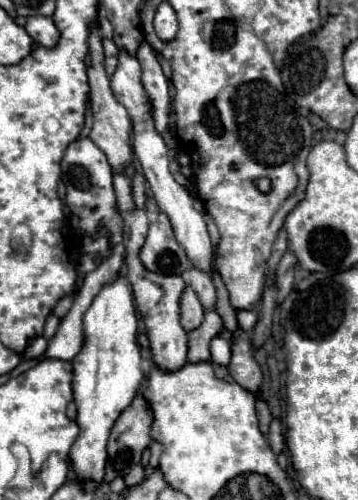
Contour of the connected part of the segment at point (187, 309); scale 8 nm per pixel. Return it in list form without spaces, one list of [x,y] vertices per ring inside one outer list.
[[[190,286],[186,288],[186,292],[182,294],[182,302],[180,302],[182,310],[180,310],[180,318],[182,318],[182,326],[186,332],[198,328],[202,324],[202,316],[204,316],[204,308],[200,304],[200,300],[194,296],[194,292],[190,292]]]

